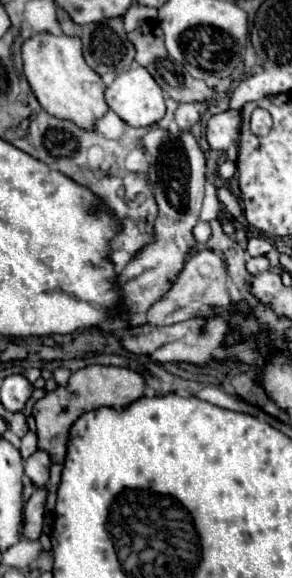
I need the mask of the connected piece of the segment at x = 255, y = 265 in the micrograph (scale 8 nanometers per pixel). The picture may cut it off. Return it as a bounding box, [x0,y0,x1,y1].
[246,256,270,276]

